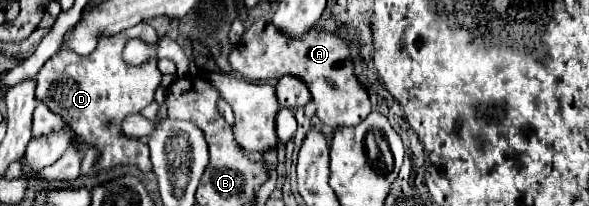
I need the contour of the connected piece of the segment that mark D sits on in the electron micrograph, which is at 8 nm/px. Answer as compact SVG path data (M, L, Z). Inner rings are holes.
M141 22L121 34L99 38L97 50L81 58L73 50L59 50L49 58L49 66L43 66L37 74L37 100L45 102L53 114L61 116L71 130L87 146L97 148L101 154L95 162L95 172L107 172L117 166L135 166L141 172L151 172L149 146L139 138L129 138L121 132L121 122L129 114L137 114L153 102L155 90L161 84L161 72L157 68L157 58L149 58L141 66L129 66L121 58L121 50L129 38L141 38L149 46L157 46L157 32ZM111 122L111 126L107 126Z

